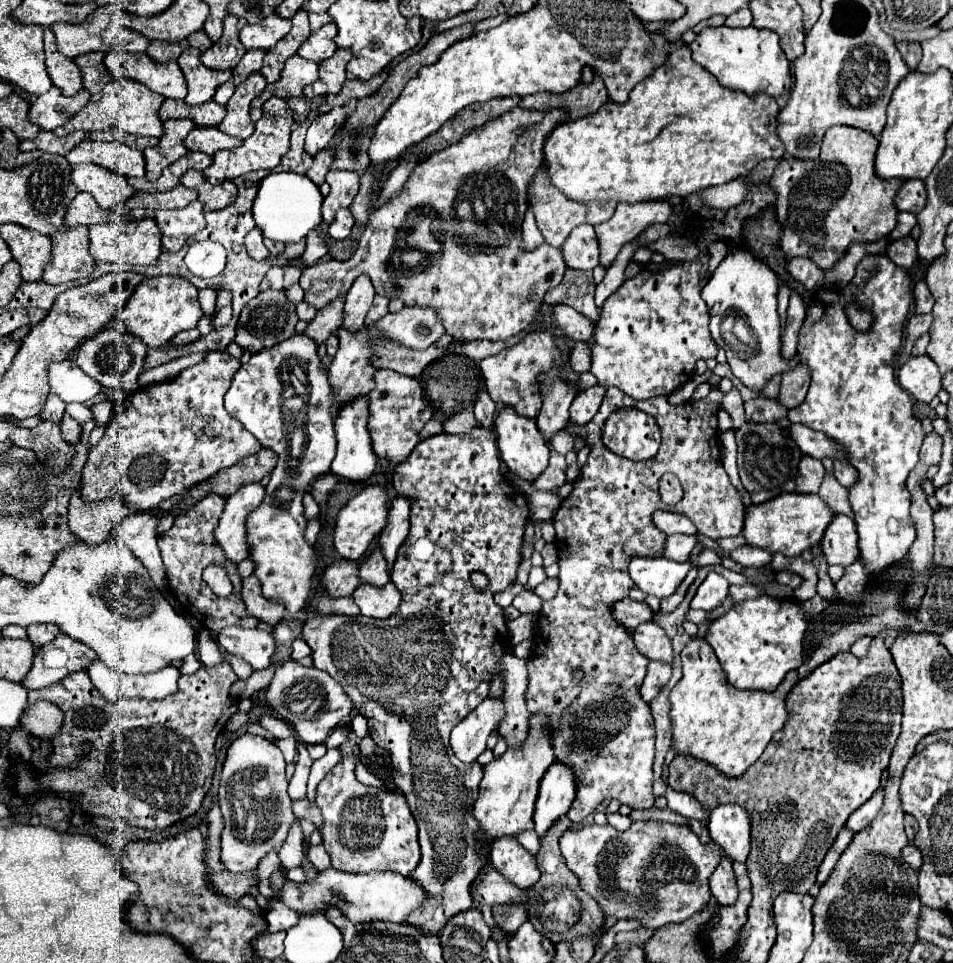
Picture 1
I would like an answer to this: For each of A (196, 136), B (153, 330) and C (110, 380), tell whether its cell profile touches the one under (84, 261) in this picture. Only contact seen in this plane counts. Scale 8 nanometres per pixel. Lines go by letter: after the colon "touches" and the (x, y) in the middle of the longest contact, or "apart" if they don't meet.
A: apart
B: apart
C: apart

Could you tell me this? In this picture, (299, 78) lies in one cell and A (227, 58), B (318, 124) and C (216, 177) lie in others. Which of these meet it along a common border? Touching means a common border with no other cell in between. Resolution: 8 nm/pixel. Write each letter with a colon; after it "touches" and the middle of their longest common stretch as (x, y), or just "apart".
A: apart
B: apart
C: touches (267, 100)

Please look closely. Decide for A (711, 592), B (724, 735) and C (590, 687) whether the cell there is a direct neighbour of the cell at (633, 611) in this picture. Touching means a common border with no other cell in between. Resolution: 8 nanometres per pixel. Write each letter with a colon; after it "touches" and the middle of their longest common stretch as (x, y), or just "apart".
A: apart
B: apart
C: touches (616, 618)

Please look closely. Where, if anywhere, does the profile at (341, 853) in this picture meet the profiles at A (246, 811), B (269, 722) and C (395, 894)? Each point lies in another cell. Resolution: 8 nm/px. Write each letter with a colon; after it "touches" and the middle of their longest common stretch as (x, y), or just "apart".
A: apart
B: apart
C: touches (369, 871)

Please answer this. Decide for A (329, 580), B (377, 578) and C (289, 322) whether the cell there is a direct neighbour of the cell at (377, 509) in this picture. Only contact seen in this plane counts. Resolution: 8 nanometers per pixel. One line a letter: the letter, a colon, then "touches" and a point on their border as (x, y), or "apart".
A: touches (349, 559)
B: touches (366, 554)
C: apart

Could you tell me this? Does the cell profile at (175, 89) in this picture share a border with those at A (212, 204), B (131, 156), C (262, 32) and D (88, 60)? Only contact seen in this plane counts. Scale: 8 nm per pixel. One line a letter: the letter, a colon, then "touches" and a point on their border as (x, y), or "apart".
A: apart
B: apart
C: apart
D: touches (104, 63)

